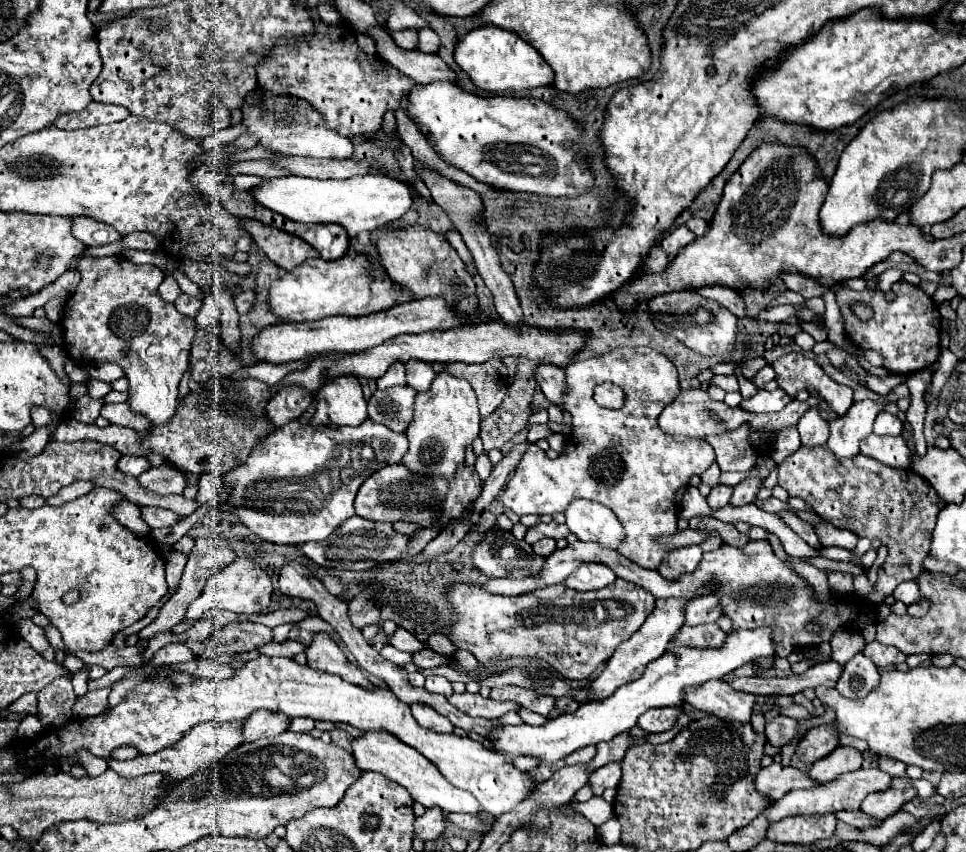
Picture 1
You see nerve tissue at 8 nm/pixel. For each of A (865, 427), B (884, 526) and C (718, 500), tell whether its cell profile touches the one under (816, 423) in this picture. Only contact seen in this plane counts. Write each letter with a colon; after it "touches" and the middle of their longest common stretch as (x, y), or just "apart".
A: touches (829, 433)
B: touches (812, 446)
C: apart

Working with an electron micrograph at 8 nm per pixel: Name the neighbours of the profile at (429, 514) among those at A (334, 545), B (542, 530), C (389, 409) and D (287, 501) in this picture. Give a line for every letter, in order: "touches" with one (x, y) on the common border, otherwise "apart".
A: touches (373, 520)
B: apart
C: apart
D: touches (366, 479)

